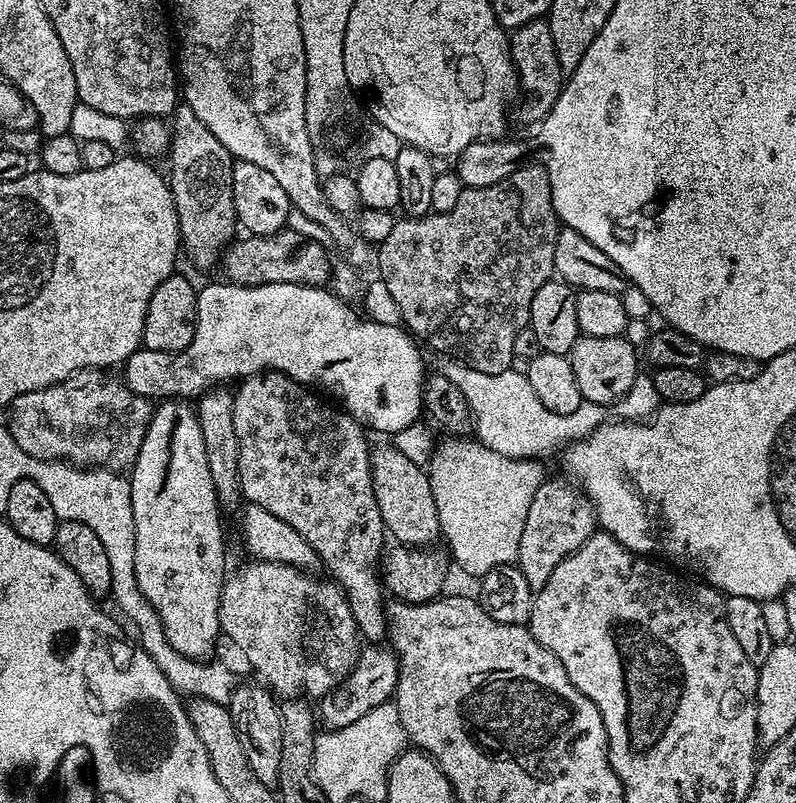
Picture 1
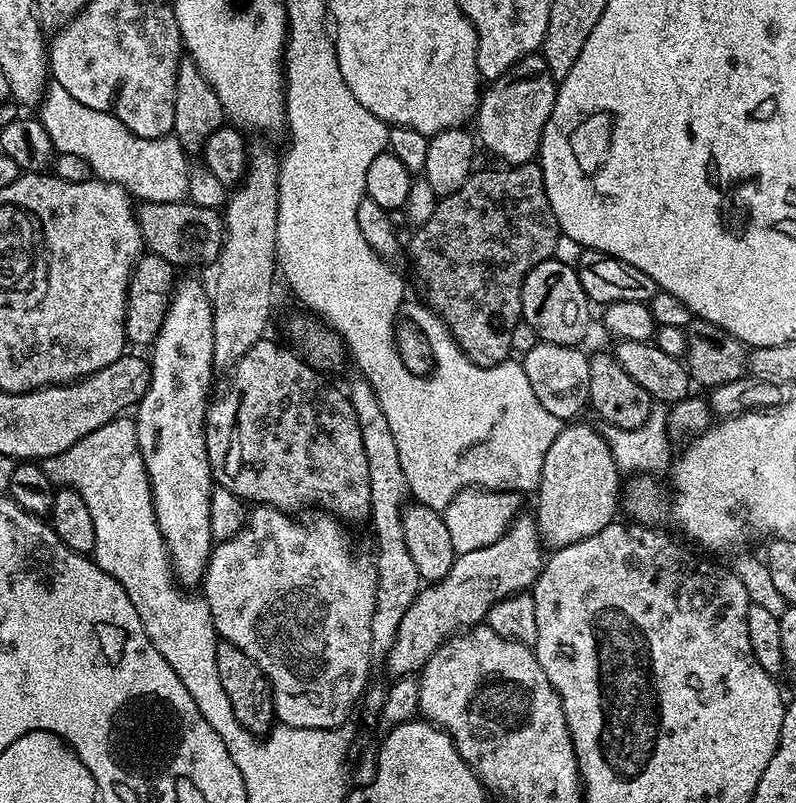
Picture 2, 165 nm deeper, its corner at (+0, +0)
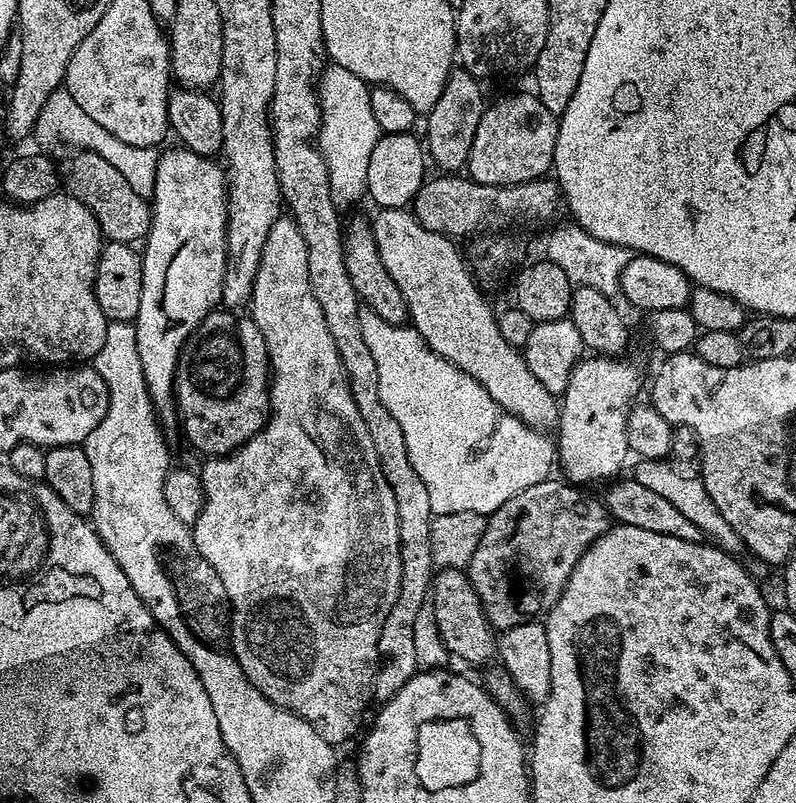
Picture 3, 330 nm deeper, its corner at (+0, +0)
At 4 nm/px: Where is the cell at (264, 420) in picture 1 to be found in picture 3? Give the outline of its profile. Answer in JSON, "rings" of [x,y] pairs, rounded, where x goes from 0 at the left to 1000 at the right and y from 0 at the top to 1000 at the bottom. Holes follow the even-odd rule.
{"rings":[[[268,386],[261,390],[261,397],[254,400],[244,412],[241,420],[231,427],[224,446],[221,457],[221,486],[219,489],[219,502],[224,514],[224,528],[231,532],[231,543],[251,563],[258,563],[258,569],[284,568],[296,558],[303,558],[313,545],[330,535],[332,529],[337,527],[337,479],[339,477],[339,460],[337,456],[337,437],[334,426],[324,411],[324,406],[310,392],[303,391],[296,386]]]}

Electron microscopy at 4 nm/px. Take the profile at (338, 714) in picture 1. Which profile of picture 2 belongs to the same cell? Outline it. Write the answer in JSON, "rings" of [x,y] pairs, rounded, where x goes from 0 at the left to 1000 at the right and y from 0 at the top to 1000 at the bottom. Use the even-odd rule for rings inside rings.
{"rings":[[[649,641],[631,670],[616,672],[601,685],[577,689],[560,720],[534,726],[529,731],[500,780],[495,804],[490,804],[487,811],[485,826],[489,843],[526,838],[545,809],[550,809],[550,804],[563,793],[612,773],[613,761],[621,750],[667,733],[683,707],[686,682],[680,674],[678,661],[673,659],[672,646],[667,641],[658,641]]]}

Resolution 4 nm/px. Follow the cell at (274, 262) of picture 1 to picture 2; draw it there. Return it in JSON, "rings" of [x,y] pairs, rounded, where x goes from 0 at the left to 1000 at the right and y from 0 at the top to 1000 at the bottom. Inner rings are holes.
{"rings":[[[180,252],[170,260],[180,308],[198,321],[209,321],[217,331],[226,329],[270,330],[281,301],[278,265],[242,252]]]}

